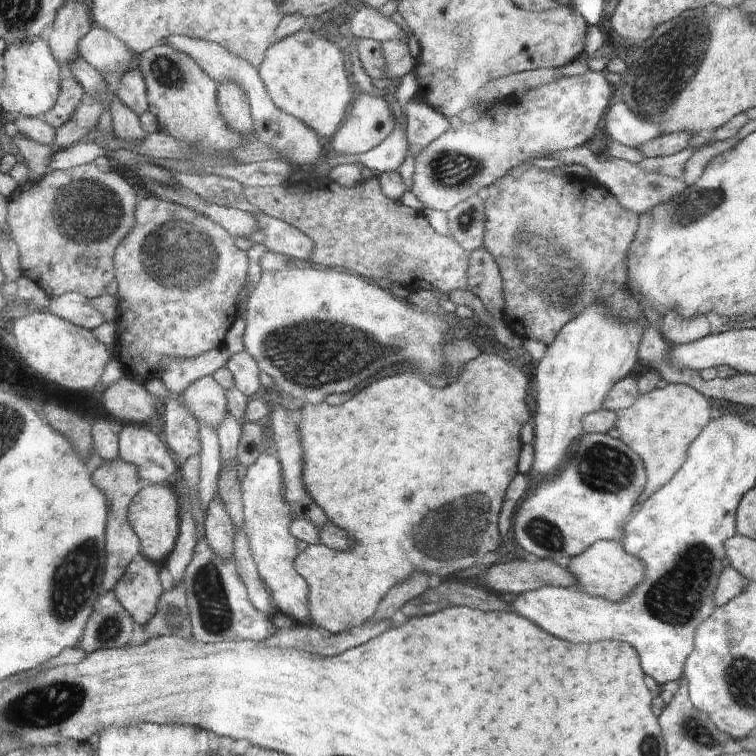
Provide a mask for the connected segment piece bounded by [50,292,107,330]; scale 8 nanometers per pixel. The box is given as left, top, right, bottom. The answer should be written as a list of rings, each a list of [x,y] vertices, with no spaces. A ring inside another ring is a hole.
[[[71,292],[60,298],[52,298],[50,311],[64,320],[90,330],[107,322],[106,318],[91,304],[90,298],[84,294]]]

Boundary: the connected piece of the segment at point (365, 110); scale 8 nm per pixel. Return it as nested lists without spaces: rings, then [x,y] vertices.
[[[360,93],[348,120],[330,138],[334,152],[362,154],[376,148],[390,136],[396,118],[384,97]]]

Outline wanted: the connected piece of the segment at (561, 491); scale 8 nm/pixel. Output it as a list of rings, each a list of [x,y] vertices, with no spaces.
[[[586,433],[584,438],[580,438],[580,442],[576,442],[575,453],[572,454],[572,458],[568,458],[567,465],[564,466],[564,468],[552,479],[544,480],[542,484],[538,484],[536,490],[534,490],[534,492],[532,492],[522,504],[520,504],[518,514],[516,514],[516,519],[513,520],[513,538],[518,543],[518,546],[522,546],[524,550],[528,550],[528,552],[534,554],[534,556],[538,556],[540,559],[558,561],[564,556],[568,556],[569,558],[578,556],[579,554],[582,554],[584,550],[590,549],[591,546],[598,541],[607,540],[620,542],[622,538],[627,536],[625,526],[627,519],[632,515],[636,508],[636,500],[642,497],[642,494],[645,492],[642,488],[647,486],[647,468],[640,456],[636,456],[636,454],[637,453],[632,450],[627,443],[622,442],[622,440],[618,438],[613,438],[608,434],[602,433]]]

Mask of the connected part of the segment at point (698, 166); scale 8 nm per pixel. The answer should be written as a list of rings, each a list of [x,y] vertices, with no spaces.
[[[738,138],[726,139],[725,141],[713,141],[711,144],[706,144],[700,147],[686,162],[684,166],[684,174],[682,174],[681,181],[686,186],[693,185],[700,175],[704,172],[706,164],[715,156],[730,150],[738,142]]]

